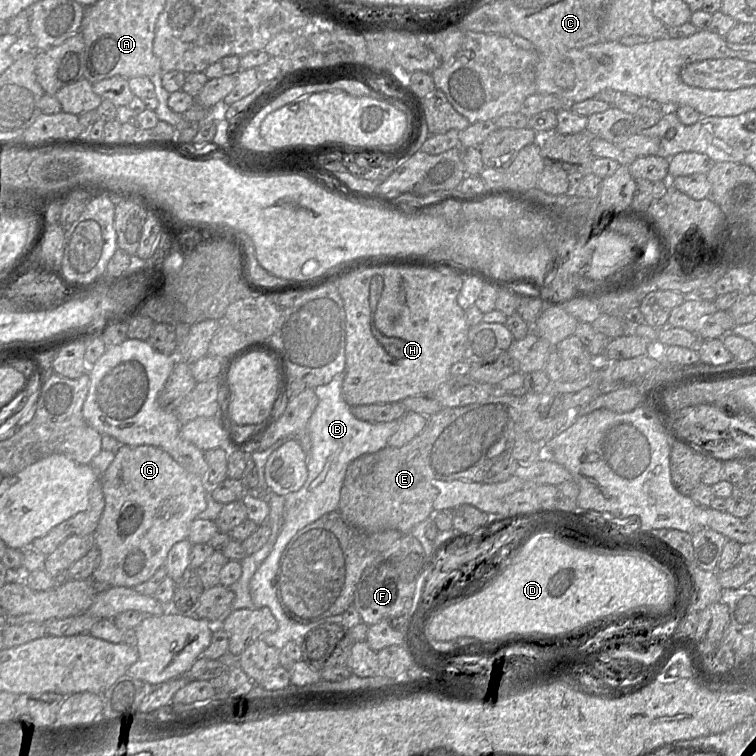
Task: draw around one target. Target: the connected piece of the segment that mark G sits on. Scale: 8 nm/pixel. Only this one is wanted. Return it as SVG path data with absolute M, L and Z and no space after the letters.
M120 445L106 471L100 476L105 506L93 534L100 562L90 580L98 588L134 587L149 578L164 565L170 549L186 540L192 522L207 507L202 478L186 471L167 452L150 445Z

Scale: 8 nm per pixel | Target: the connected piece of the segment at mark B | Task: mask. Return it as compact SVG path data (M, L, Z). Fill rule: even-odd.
M341 372L329 383L314 388L318 404L308 421L308 435L312 448L307 463L307 479L299 490L285 496L284 520L280 532L270 554L260 564L250 581L250 594L254 606L268 607L277 619L277 630L263 636L263 641L278 650L290 641L294 641L301 647L304 636L316 625L342 624L342 615L328 616L313 623L300 623L301 620L293 619L286 614L276 598L280 590L280 583L277 580L279 561L284 548L299 530L323 515L338 510L340 491L349 464L362 455L375 453L385 448L389 438L399 426L399 420L369 422L356 418L351 412L351 406L346 403L342 395L344 377L345 373Z

